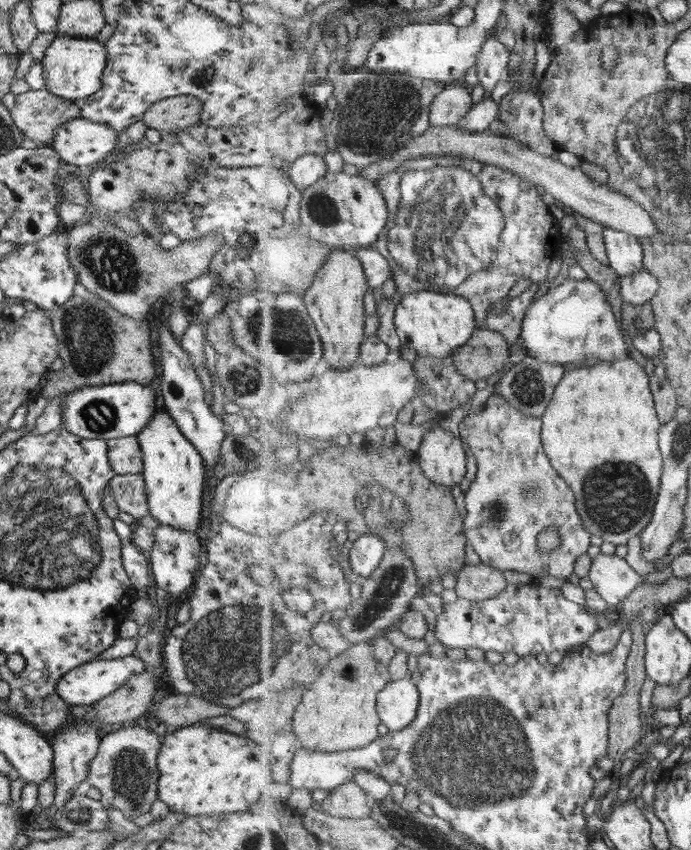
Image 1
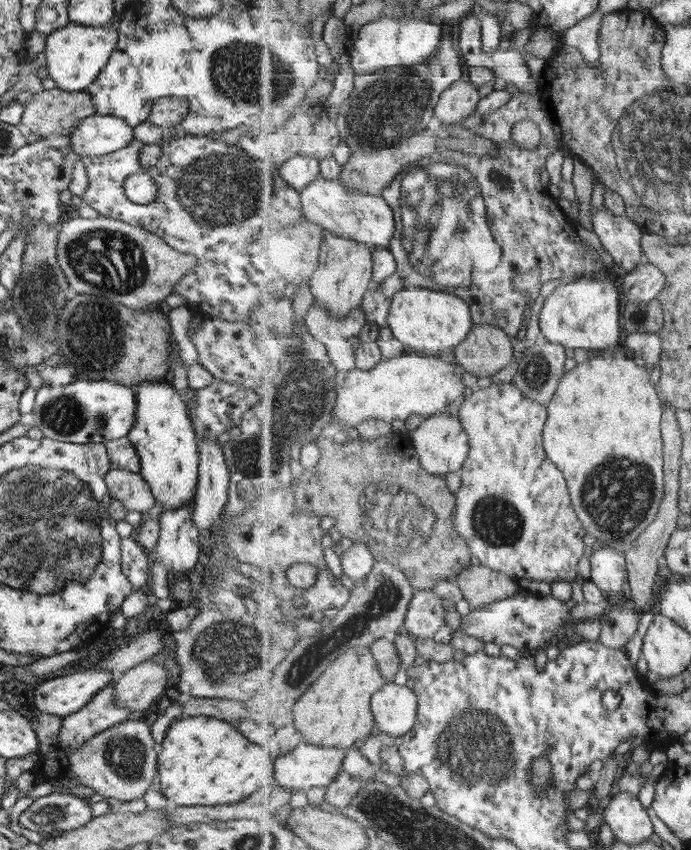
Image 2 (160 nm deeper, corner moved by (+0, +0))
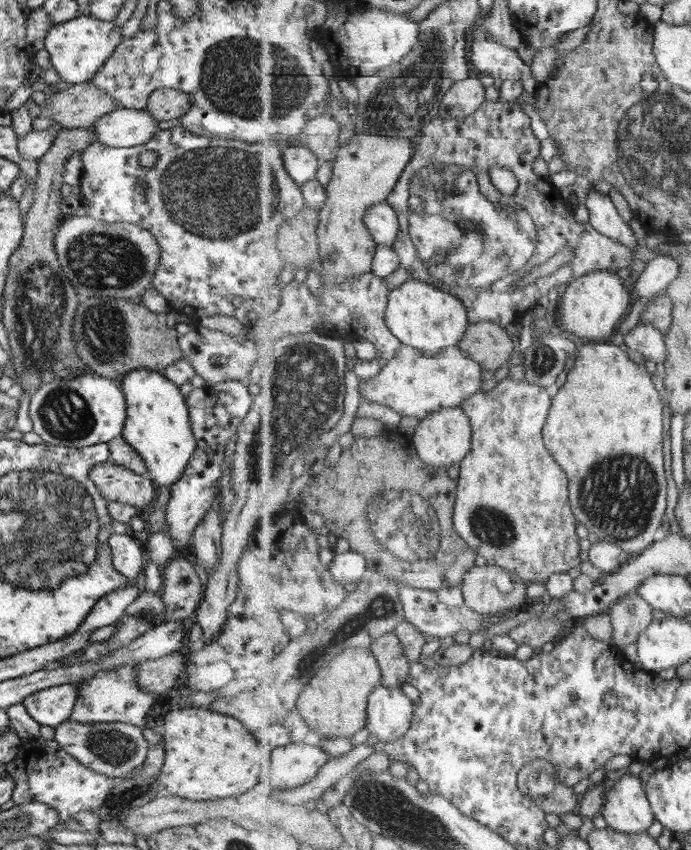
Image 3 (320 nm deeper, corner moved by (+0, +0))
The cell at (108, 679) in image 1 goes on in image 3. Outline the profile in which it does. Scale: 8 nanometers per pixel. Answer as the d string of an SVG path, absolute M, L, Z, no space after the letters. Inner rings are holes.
M76 683L45 687L28 694L21 703L37 725L56 727L69 720L77 689Z

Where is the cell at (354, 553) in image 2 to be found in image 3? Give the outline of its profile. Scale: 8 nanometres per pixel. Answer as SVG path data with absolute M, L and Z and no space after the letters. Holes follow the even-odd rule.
M350 549L343 553L334 554L327 570L333 575L333 580L343 586L353 582L361 582L370 569L365 555L360 551Z

